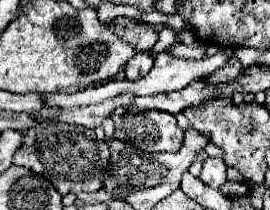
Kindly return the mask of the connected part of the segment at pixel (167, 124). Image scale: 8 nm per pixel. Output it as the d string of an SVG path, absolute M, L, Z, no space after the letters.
M117 108L111 114L115 122L115 138L131 142L131 146L147 152L175 152L183 144L183 130L177 126L175 116L157 110L139 110L139 108Z

